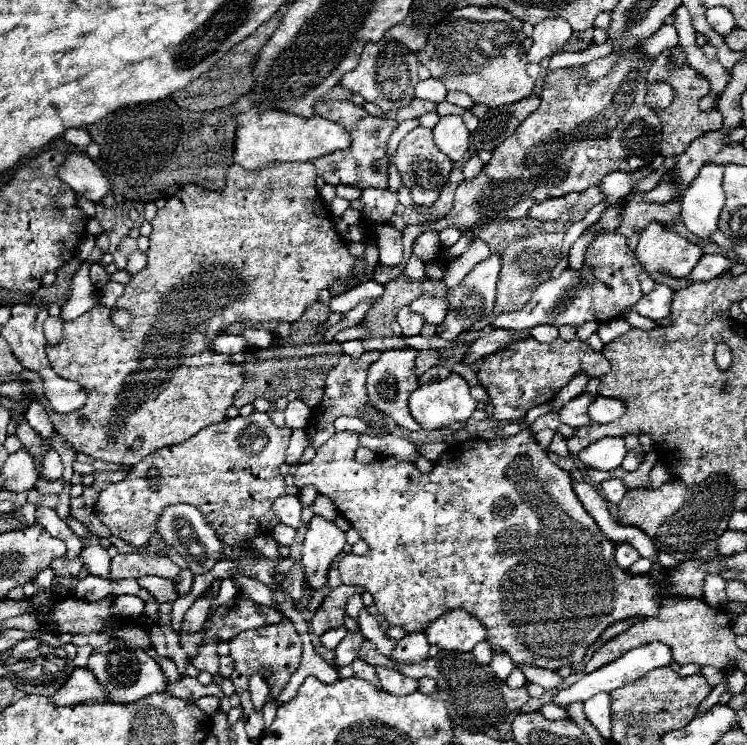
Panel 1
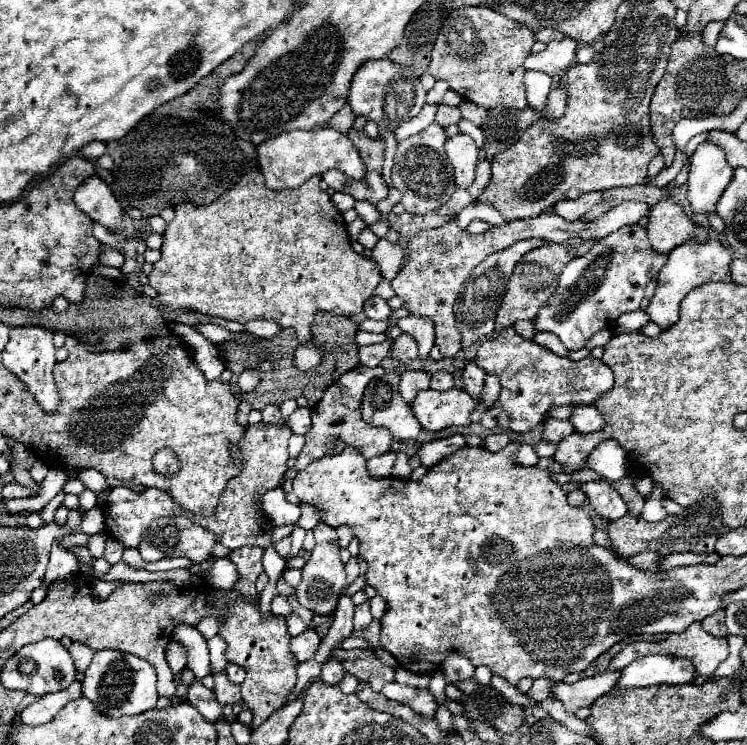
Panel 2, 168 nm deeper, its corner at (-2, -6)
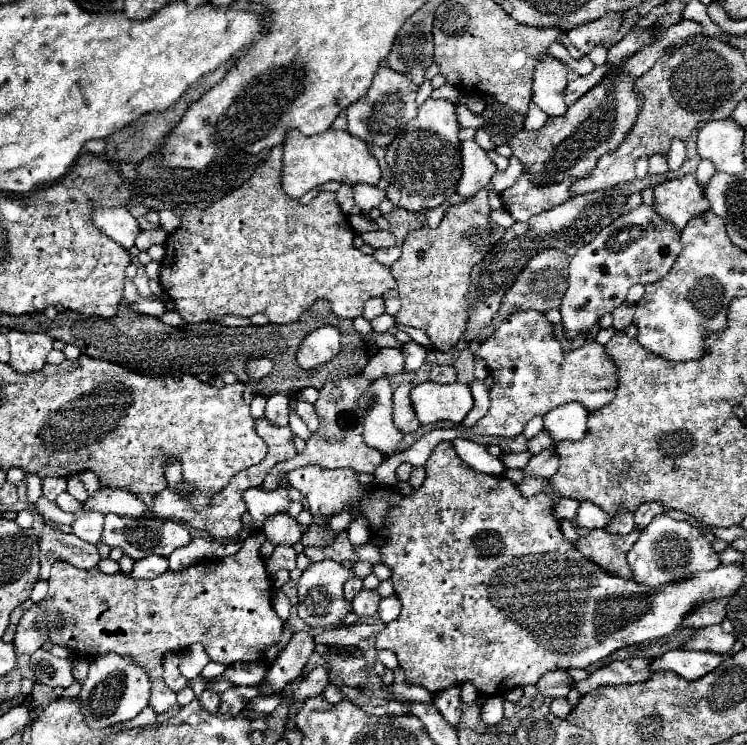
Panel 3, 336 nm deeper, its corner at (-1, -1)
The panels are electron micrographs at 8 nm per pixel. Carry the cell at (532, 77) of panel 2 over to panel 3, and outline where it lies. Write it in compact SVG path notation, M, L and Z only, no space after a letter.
M530 101L524 127L526 127L526 129L540 129L540 127L546 123L546 119L548 119L548 115L546 115L542 109L538 109L538 105L534 105L534 101Z

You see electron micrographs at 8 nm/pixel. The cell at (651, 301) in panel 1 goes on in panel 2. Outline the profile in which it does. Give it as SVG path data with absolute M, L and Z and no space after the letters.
M715 236L705 242L691 238L681 246L673 248L669 254L667 268L663 268L657 276L657 290L651 296L649 306L645 308L645 312L649 314L649 320L655 322L661 330L667 330L669 326L673 326L679 320L679 304L687 296L687 292L707 282L731 282L729 264L731 264L731 254Z

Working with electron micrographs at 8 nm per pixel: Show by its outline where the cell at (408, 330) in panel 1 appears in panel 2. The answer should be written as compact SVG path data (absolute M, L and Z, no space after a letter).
M401 334L393 346L391 346L391 358L399 360L399 362L409 362L417 358L417 350L415 350L415 342L411 342L411 336Z

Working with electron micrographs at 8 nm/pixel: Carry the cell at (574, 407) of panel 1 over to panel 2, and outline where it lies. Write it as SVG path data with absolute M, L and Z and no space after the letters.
M551 418L551 420L545 422L545 430L543 430L543 440L545 442L557 444L559 440L563 440L569 434L573 434L573 430L571 430L571 424L567 420L553 420Z

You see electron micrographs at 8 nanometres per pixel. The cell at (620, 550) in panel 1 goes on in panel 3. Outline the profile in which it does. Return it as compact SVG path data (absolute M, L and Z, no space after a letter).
M658 515L648 527L642 529L638 541L628 551L628 565L632 569L634 581L660 587L690 577L694 571L714 569L720 565L720 561L710 541L696 527L686 521L674 521L668 515Z

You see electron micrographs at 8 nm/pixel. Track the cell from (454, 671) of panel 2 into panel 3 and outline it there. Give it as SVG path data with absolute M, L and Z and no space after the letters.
M452 685L448 689L444 689L442 693L438 693L434 697L434 703L438 707L438 711L442 713L442 717L452 725L452 727L458 727L460 723L460 685Z

